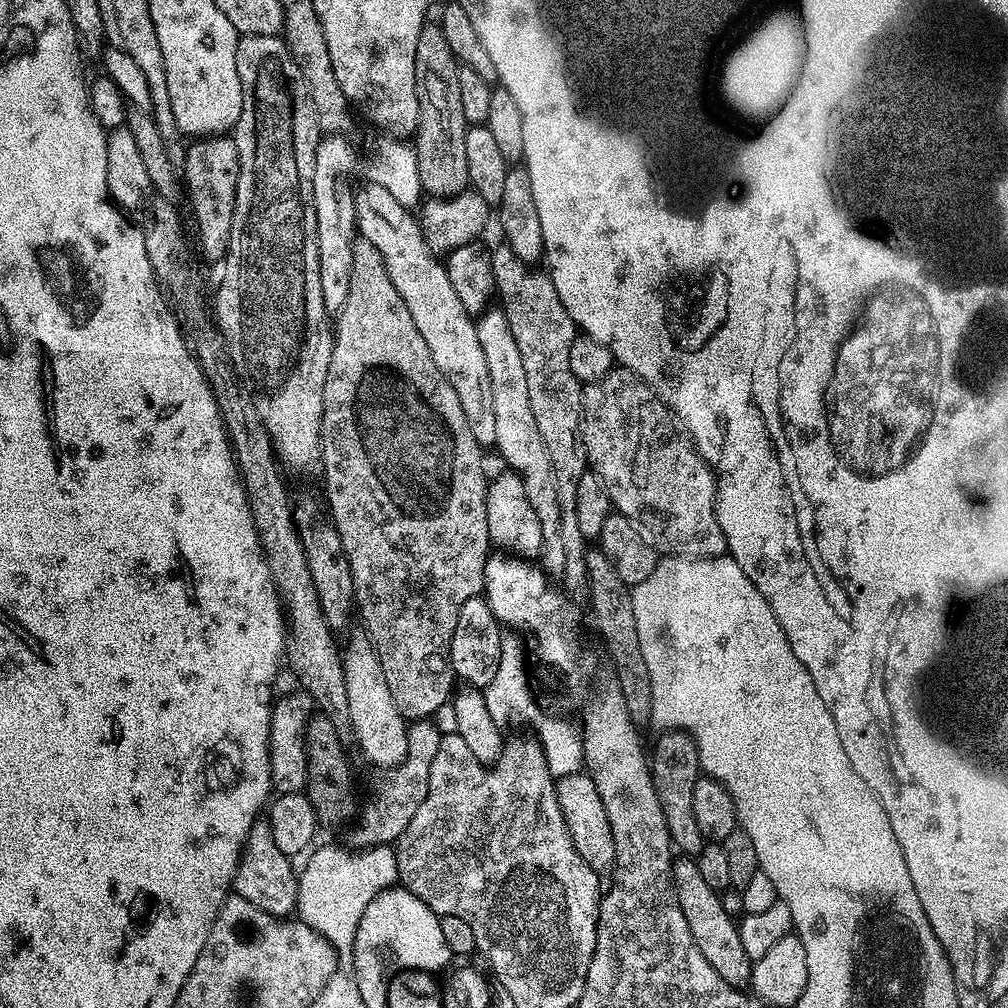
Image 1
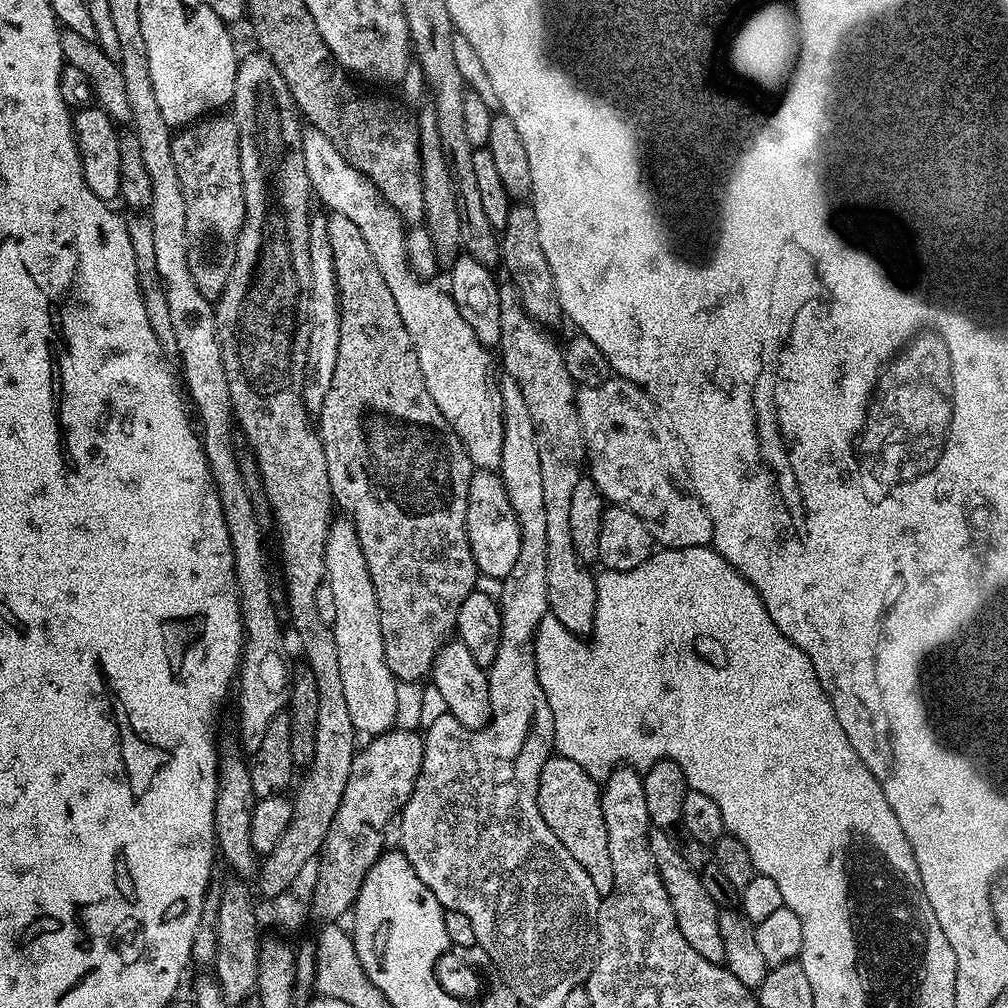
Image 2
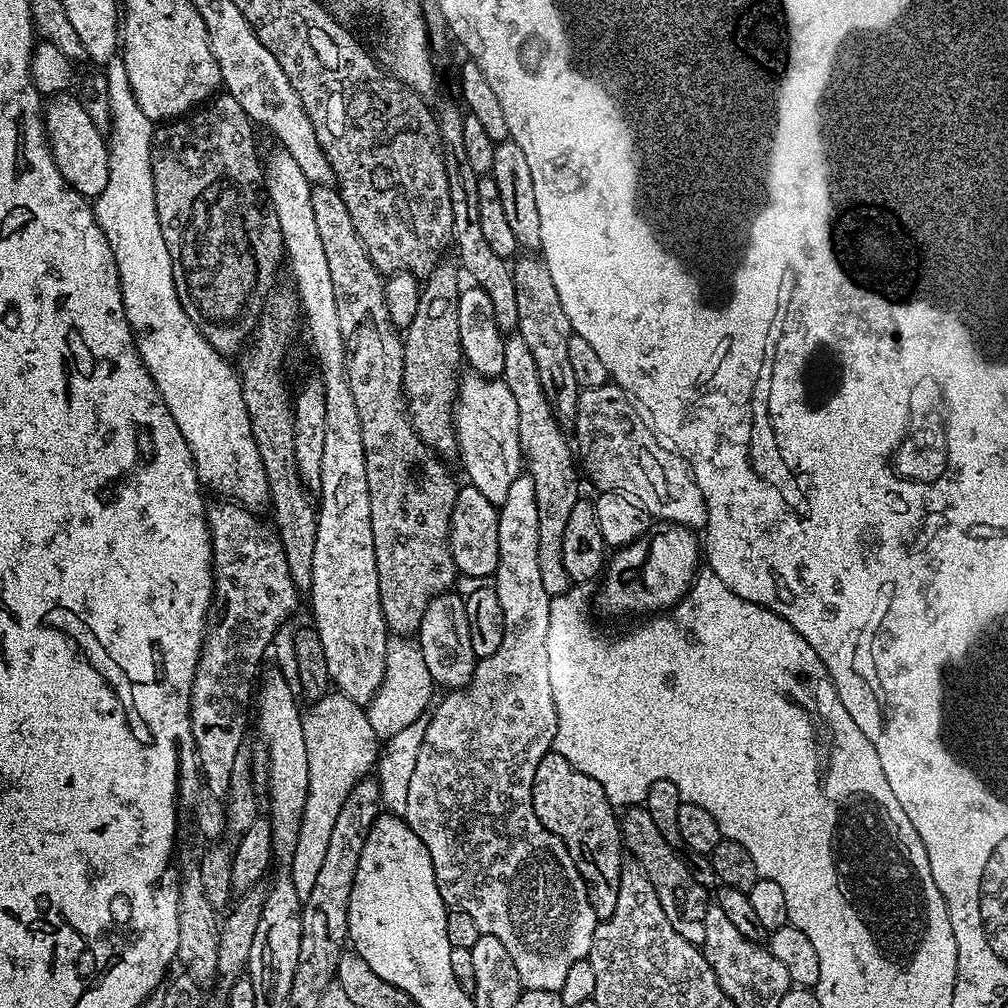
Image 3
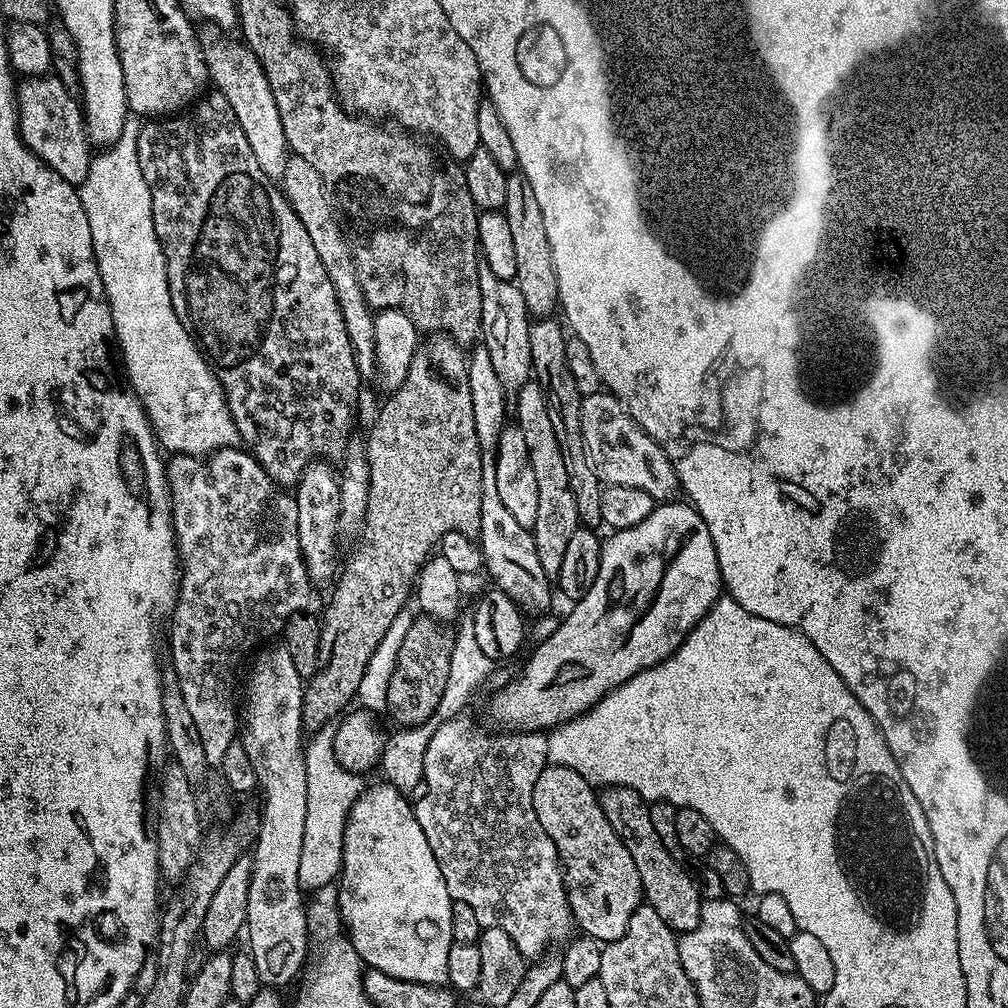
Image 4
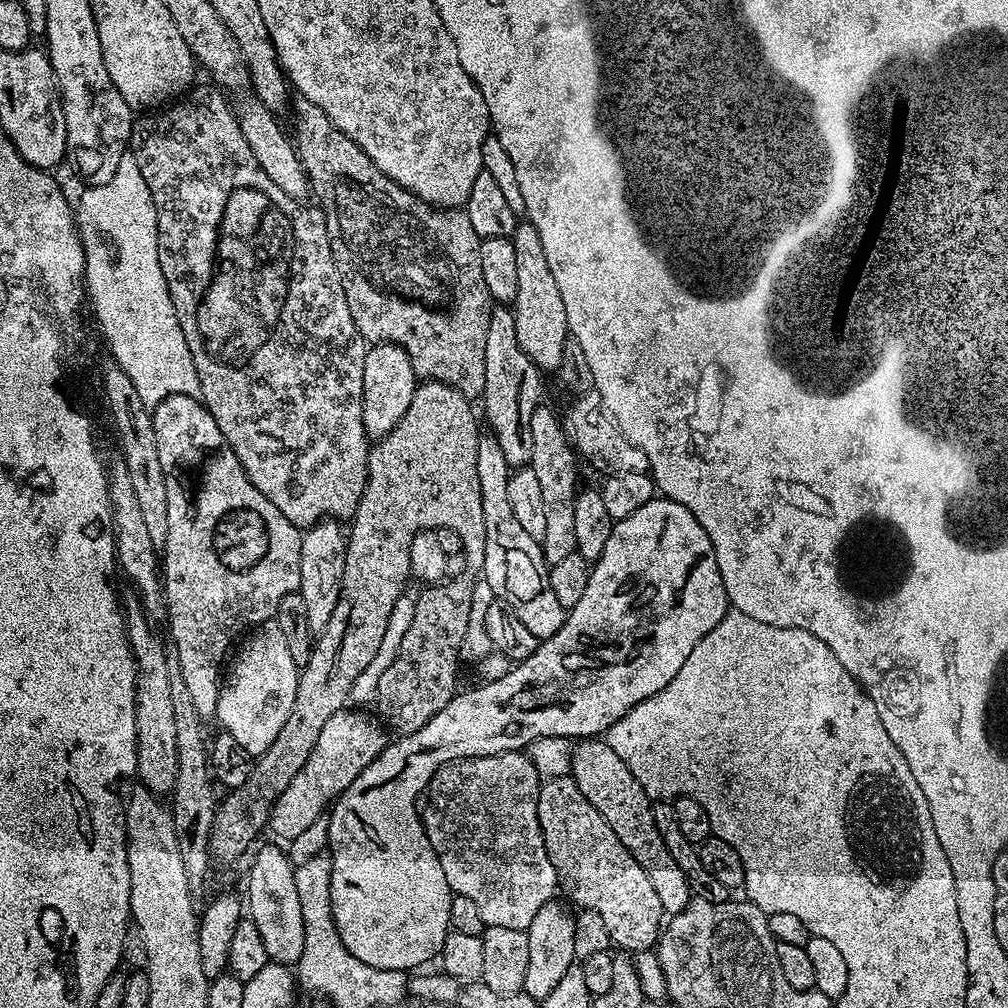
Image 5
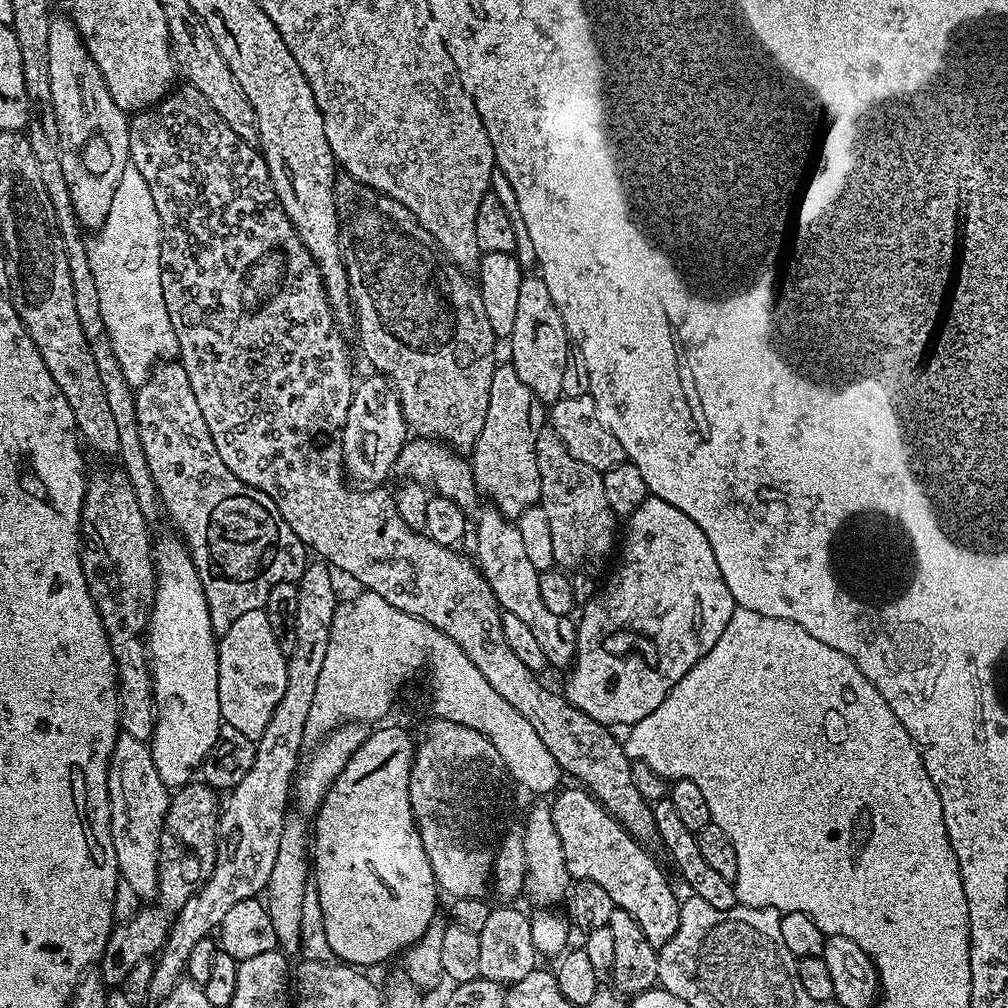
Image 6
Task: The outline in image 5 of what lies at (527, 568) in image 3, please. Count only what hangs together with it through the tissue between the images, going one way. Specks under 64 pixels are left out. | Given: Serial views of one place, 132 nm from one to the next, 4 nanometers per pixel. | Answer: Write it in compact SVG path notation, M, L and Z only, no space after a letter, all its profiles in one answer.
M503 752L493 756L470 756L467 760L453 760L450 764L444 764L432 776L426 789L426 800L428 805L423 805L422 819L424 829L430 838L430 846L434 846L434 854L438 854L438 862L442 862L442 874L446 874L446 882L451 886L455 895L462 898L470 898L474 901L474 907L478 909L478 914L482 914L482 922L485 926L506 926L510 930L528 929L534 919L534 914L541 910L542 906L554 900L558 892L554 866L546 854L546 846L542 838L542 826L538 822L538 794L542 777L534 766L531 755L519 752Z

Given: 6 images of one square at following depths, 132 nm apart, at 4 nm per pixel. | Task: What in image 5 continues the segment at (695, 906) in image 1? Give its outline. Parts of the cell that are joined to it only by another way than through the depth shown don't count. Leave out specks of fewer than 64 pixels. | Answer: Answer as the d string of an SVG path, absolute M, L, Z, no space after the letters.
M584 738L580 744L571 749L572 757L571 777L578 790L586 797L586 802L610 822L610 830L618 834L618 842L634 854L634 862L646 870L646 878L650 878L654 891L662 901L662 910L669 916L677 916L684 910L692 899L692 888L688 885L686 874L682 874L682 866L674 862L674 854L666 850L666 842L662 842L662 834L658 834L658 826L654 822L654 801L642 790L638 778L630 774L630 766L610 750L607 739Z

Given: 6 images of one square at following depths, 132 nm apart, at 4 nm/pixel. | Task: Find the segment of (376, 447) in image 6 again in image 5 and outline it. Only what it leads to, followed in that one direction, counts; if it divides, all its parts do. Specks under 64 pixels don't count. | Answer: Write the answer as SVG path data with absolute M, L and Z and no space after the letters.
M372 344L366 354L362 382L362 426L372 438L390 434L402 414L410 410L410 398L414 398L418 387L418 377L406 350L396 344Z

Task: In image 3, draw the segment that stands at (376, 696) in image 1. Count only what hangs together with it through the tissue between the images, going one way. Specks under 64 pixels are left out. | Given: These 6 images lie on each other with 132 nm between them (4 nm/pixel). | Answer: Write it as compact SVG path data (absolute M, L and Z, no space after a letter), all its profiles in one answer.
M276 150L272 157L266 160L266 200L270 205L273 214L278 218L278 226L282 230L282 242L284 243L284 255L286 257L286 268L292 271L292 276L296 279L295 295L300 301L302 313L302 324L308 328L308 340L312 343L312 352L316 355L316 360L320 363L318 374L324 381L326 390L326 443L322 450L322 478L318 489L318 511L316 514L316 537L314 538L314 570L312 571L312 616L316 633L322 638L322 650L326 650L326 666L328 667L328 679L334 685L335 691L354 702L367 706L374 698L379 687L382 686L383 675L386 674L387 642L390 637L388 624L384 621L382 614L382 602L380 601L380 591L378 590L378 570L376 569L376 555L374 554L374 530L370 526L370 486L366 482L366 450L362 448L362 422L358 422L358 406L354 406L354 394L350 394L350 382L346 374L346 360L344 358L344 343L342 342L342 329L338 323L338 309L334 298L334 282L330 278L330 265L326 263L326 254L322 247L322 241L318 234L318 226L314 219L314 205L310 203L312 189L314 185L302 174L298 162L283 150Z

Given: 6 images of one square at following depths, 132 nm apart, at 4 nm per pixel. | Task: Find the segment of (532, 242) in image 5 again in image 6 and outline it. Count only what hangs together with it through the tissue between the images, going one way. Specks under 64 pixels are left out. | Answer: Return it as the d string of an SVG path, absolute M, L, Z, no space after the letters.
M525 274L518 293L518 315L514 321L514 330L510 337L512 356L510 363L518 370L518 378L534 390L534 394L546 406L551 406L564 395L562 377L566 370L566 358L570 341L568 331L554 306L550 289L538 274Z

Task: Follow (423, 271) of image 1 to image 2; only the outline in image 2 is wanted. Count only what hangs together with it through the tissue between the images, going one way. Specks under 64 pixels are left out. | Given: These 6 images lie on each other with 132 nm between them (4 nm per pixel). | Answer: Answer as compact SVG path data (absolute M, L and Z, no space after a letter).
M308 126L303 129L302 156L306 162L306 174L310 178L315 199L321 200L328 207L329 213L341 212L358 226L362 238L366 238L366 246L370 246L370 254L374 258L374 266L378 266L378 274L382 274L386 286L390 286L390 294L394 294L394 302L398 306L398 314L402 314L402 322L410 334L410 342L414 342L414 350L418 354L418 366L422 366L422 378L426 378L426 390L430 390L430 398L434 398L434 406L442 410L442 418L450 422L450 426L458 434L460 441L466 446L466 454L472 460L473 469L496 470L502 462L502 444L504 442L504 410L498 372L492 369L494 356L484 347L478 338L474 338L474 330L466 323L466 318L458 314L458 306L454 306L451 295L436 282L421 280L413 274L408 266L406 225L400 215L384 201L384 196L371 184L368 177L350 162L322 134L322 130Z

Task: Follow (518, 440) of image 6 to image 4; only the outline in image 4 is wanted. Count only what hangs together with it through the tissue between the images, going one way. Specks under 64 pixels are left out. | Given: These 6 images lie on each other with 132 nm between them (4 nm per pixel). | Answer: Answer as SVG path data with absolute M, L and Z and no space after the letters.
M483 266L478 270L478 290L482 293L482 322L480 323L482 346L490 354L490 362L494 365L498 378L502 378L504 391L515 394L523 384L533 379L529 343L531 323L526 298L522 298L522 290L518 290L516 283L506 278L498 278L498 274L493 274L490 269Z

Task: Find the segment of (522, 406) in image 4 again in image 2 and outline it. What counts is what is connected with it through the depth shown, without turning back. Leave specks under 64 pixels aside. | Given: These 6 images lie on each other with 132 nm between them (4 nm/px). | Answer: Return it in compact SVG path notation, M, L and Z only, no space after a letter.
M511 282L500 284L500 313L502 314L502 334L498 345L498 360L504 363L503 371L518 382L518 390L522 390L522 398L526 398L526 406L530 410L530 418L534 418L534 434L538 438L538 462L542 466L542 495L546 506L546 586L548 587L548 611L558 618L566 630L581 638L587 637L592 630L594 612L596 610L596 576L578 558L574 550L574 538L570 538L570 501L574 494L574 486L582 479L586 468L584 435L582 422L576 409L576 389L578 385L570 378L570 370L566 370L564 349L541 324L526 312L520 302L519 290Z

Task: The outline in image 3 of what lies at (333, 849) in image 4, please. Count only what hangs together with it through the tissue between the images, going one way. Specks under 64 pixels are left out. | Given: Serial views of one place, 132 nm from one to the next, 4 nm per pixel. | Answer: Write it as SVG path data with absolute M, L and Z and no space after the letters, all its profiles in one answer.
M329 692L311 703L302 714L302 734L307 754L308 786L306 806L299 824L298 843L288 869L298 896L310 896L318 878L335 819L358 781L365 779L375 767L380 751L380 739L370 725L367 709L337 692Z

